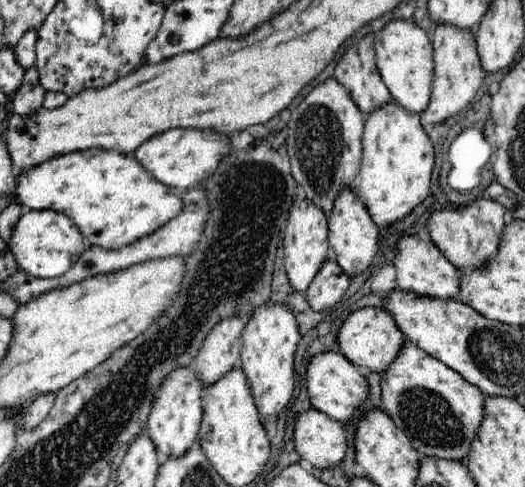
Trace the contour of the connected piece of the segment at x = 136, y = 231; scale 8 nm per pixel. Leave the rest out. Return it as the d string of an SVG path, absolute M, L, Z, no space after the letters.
M85 149L79 153L69 153L63 157L51 158L49 163L39 165L37 169L25 170L25 173L17 176L17 198L25 210L51 209L70 217L79 227L84 240L87 239L93 246L99 245L99 248L105 250L123 249L125 245L151 235L183 211L181 197L171 191L163 195L163 183L155 181L151 173L147 173L141 163L135 161L135 157L105 149Z

